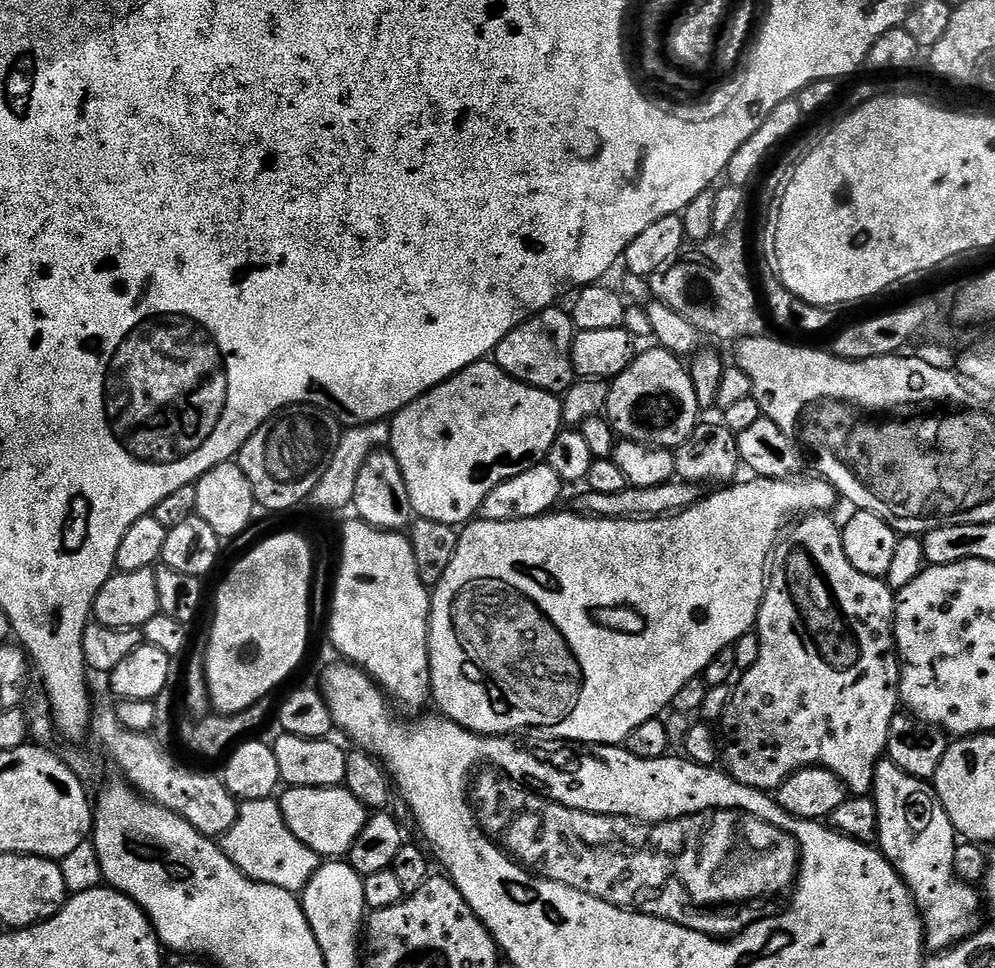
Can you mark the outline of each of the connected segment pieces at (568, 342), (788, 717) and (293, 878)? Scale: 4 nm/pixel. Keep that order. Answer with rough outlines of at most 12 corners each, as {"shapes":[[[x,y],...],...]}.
{"shapes":[[[543,308],[497,346],[516,380],[563,394],[577,379],[577,329]],[[805,515],[770,557],[723,771],[869,795],[896,597]],[[275,799],[243,801],[222,837],[251,880],[303,890],[322,863]]]}

